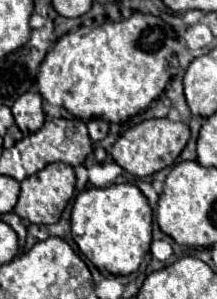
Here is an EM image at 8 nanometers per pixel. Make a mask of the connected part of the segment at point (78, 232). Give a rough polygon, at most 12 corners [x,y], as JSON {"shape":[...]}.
{"shape":[[130,183],[84,189],[72,239],[102,275],[134,273],[152,209]]}

